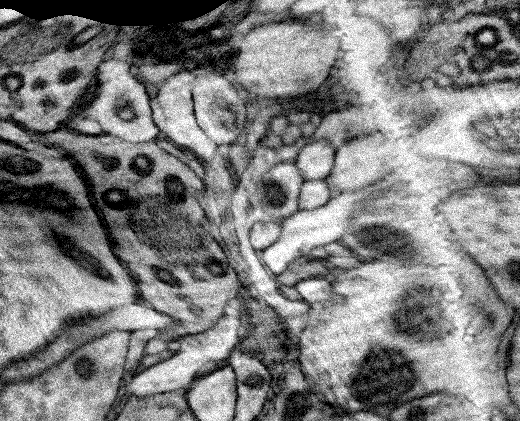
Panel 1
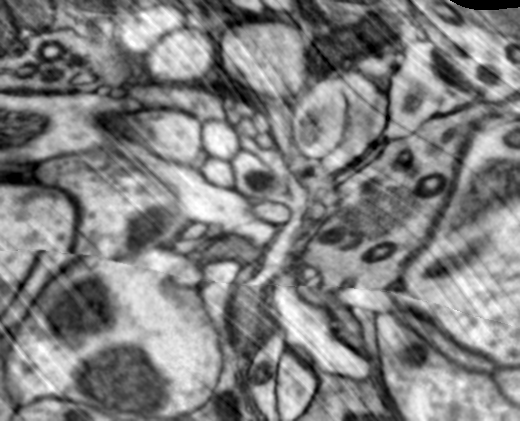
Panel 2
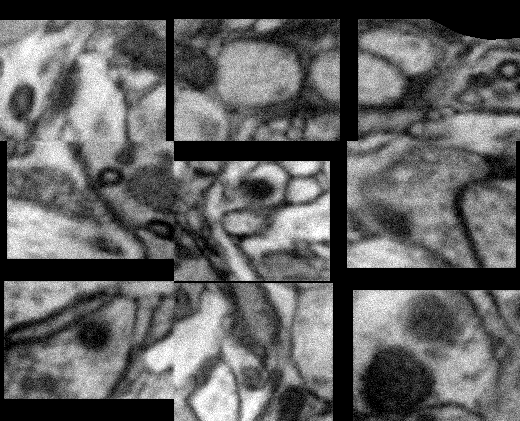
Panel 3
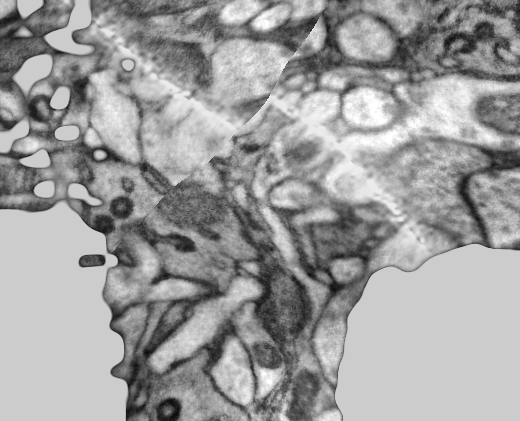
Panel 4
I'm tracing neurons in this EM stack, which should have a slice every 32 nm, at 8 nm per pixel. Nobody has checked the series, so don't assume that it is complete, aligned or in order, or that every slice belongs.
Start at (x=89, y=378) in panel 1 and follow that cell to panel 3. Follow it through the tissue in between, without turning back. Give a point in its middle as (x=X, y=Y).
(x=42, y=384)

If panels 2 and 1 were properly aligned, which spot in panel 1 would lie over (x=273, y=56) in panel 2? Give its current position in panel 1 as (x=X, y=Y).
(x=276, y=58)

